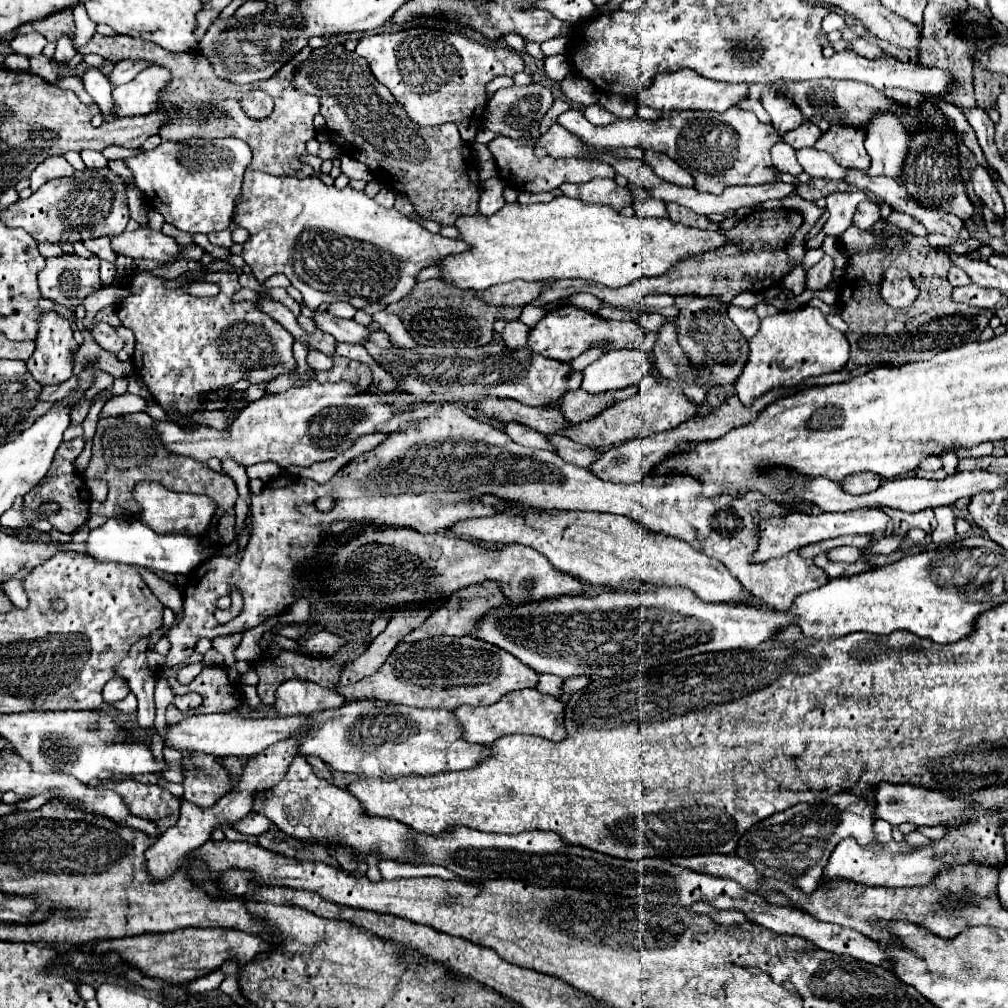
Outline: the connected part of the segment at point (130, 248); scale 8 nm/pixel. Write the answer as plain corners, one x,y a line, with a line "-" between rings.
138,228
134,232
122,232
112,236
112,250
122,256
130,258
144,258
144,260
158,260
162,264
174,262
176,258
184,256
188,260
200,260
204,250
200,246
186,246
180,248
174,238
156,232
152,228

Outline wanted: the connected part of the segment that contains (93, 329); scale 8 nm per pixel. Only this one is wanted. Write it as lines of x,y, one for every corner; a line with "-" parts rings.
92,322
86,326
96,344
100,344
108,352
118,352
122,348
122,340
116,336
116,330
106,322

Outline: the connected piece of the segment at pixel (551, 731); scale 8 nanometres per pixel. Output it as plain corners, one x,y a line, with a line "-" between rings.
532,688
508,692
502,700
498,700
492,706
468,706
468,704
458,706
454,710
454,716
460,722
464,740
472,744
488,744
506,734
532,734
532,736
540,736
546,740
550,738
562,740
566,736
564,704
554,696
540,694
538,690
532,690

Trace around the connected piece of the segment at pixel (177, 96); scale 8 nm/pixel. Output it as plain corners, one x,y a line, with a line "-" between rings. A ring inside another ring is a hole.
94,34
92,40
82,48
82,52
98,54
104,60
110,60
104,62
104,66
100,68
102,74
110,74
114,64
122,60
132,60
132,62
146,60
170,70
172,78
166,84
166,88
160,92
158,108
156,108
166,112
166,116
170,116
170,120
162,124
162,132
160,132
162,140
178,142
186,138
226,138
226,136
240,138
252,148
252,162
248,164
248,170
260,170
276,176
298,176
298,178
306,178
314,174
314,168
306,164
302,156
306,154
306,142
316,136
312,118
318,114
320,102
316,96
300,94
290,86
294,68
300,62
304,62
312,52
308,46
304,46
292,60
288,60
270,80
248,84
248,88
260,88
274,98
274,112
262,122
256,122
242,112
238,104
238,88
242,88
242,84
234,84
214,76
214,66
200,52
166,52
154,42
146,42
138,38
110,38
102,34
-
202,108
216,108
216,110
210,112
208,118
204,118
200,116
-
292,160
300,160
302,168
294,170
290,166

